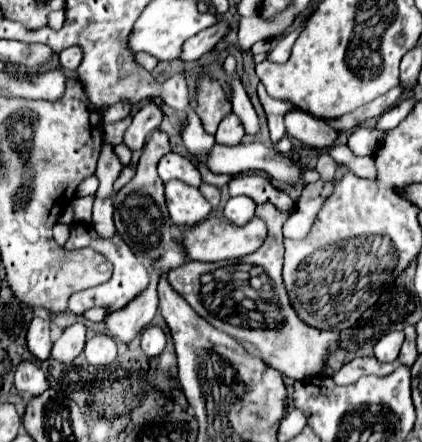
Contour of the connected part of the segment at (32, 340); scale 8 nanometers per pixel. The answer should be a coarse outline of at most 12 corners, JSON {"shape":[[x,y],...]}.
{"shape":[[33,318],[27,348],[37,360],[51,352],[49,320]]}

